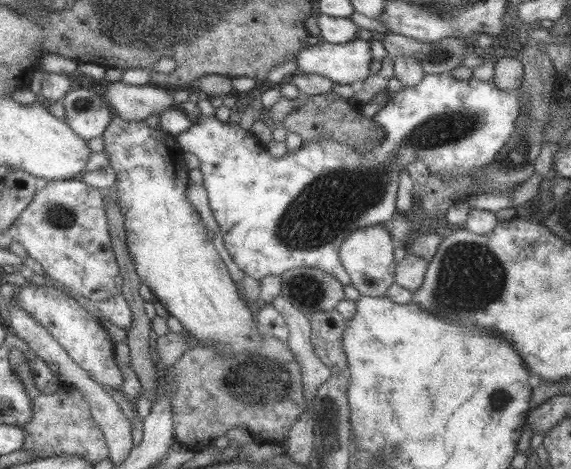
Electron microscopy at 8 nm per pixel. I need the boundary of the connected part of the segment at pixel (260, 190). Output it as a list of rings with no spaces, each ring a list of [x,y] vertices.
[[[450,72],[442,74],[423,74],[421,81],[418,84],[402,87],[402,90],[395,93],[390,93],[387,97],[387,103],[371,118],[373,124],[377,124],[383,130],[384,136],[379,140],[379,143],[372,145],[365,151],[359,151],[356,147],[351,147],[347,144],[339,143],[332,139],[322,139],[319,141],[303,141],[303,143],[292,152],[284,153],[281,158],[275,158],[268,153],[266,147],[257,143],[257,140],[250,134],[249,131],[244,130],[240,125],[230,124],[227,121],[221,122],[216,117],[204,117],[203,115],[197,120],[195,124],[191,124],[186,130],[177,134],[176,140],[180,148],[184,151],[191,152],[197,156],[199,160],[199,170],[203,176],[203,185],[207,192],[207,199],[210,210],[215,216],[215,221],[219,226],[219,232],[222,237],[222,242],[230,258],[234,261],[237,268],[242,270],[245,276],[250,276],[256,280],[264,278],[272,274],[278,276],[292,268],[319,268],[320,270],[331,274],[338,282],[343,285],[350,282],[348,273],[344,270],[339,259],[340,243],[344,236],[347,236],[357,228],[364,228],[365,226],[374,226],[375,224],[385,224],[391,220],[391,217],[397,212],[394,200],[396,200],[396,189],[398,183],[398,176],[402,168],[406,167],[414,160],[421,160],[429,173],[436,173],[439,176],[456,176],[466,177],[468,173],[474,172],[474,169],[486,167],[494,159],[494,155],[502,148],[504,141],[511,135],[515,129],[515,118],[525,111],[525,100],[523,100],[523,92],[521,87],[517,90],[500,90],[496,88],[492,82],[482,82],[470,77],[469,79],[456,79],[450,75]]]

